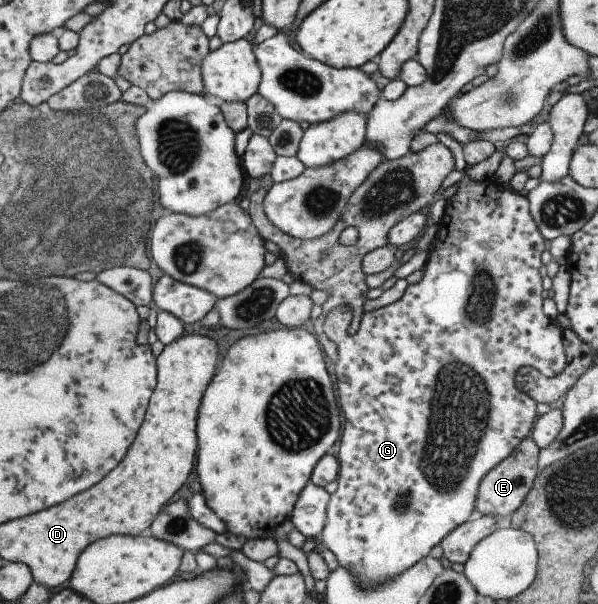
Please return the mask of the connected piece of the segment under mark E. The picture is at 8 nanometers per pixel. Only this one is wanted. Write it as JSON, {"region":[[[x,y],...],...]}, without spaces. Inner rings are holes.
{"region":[[[525,437],[507,458],[501,460],[483,476],[477,487],[474,509],[479,514],[491,514],[491,516],[507,516],[515,512],[538,473],[537,456],[537,445],[531,438]]]}

